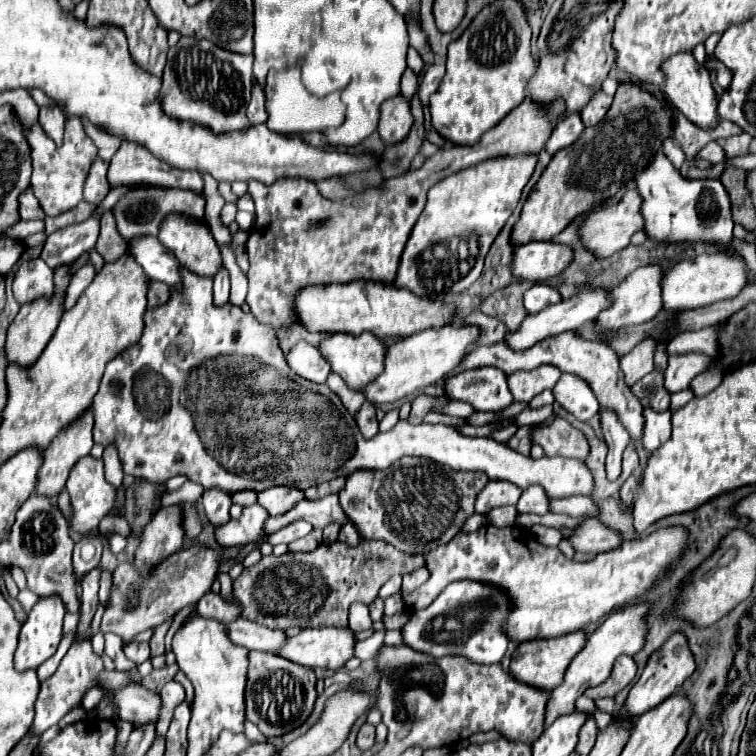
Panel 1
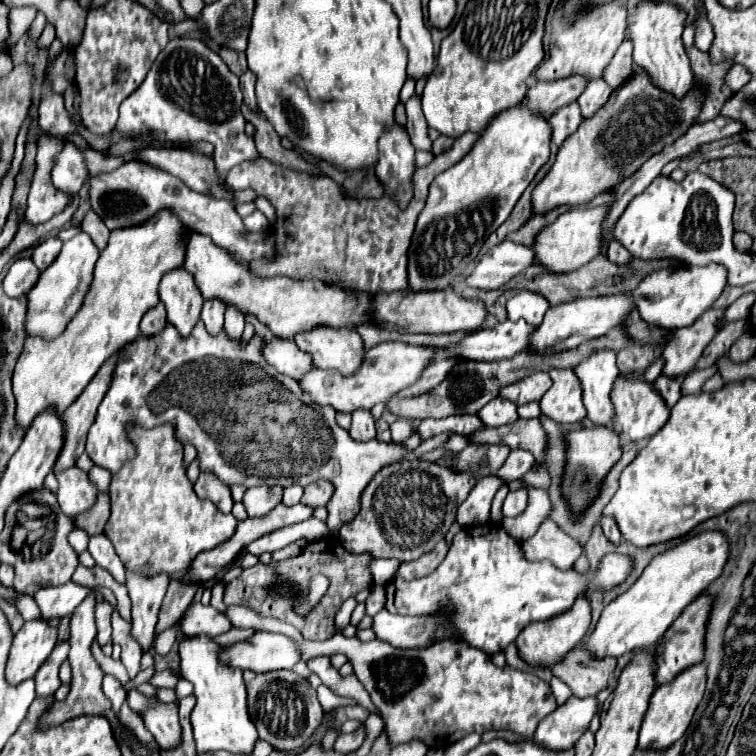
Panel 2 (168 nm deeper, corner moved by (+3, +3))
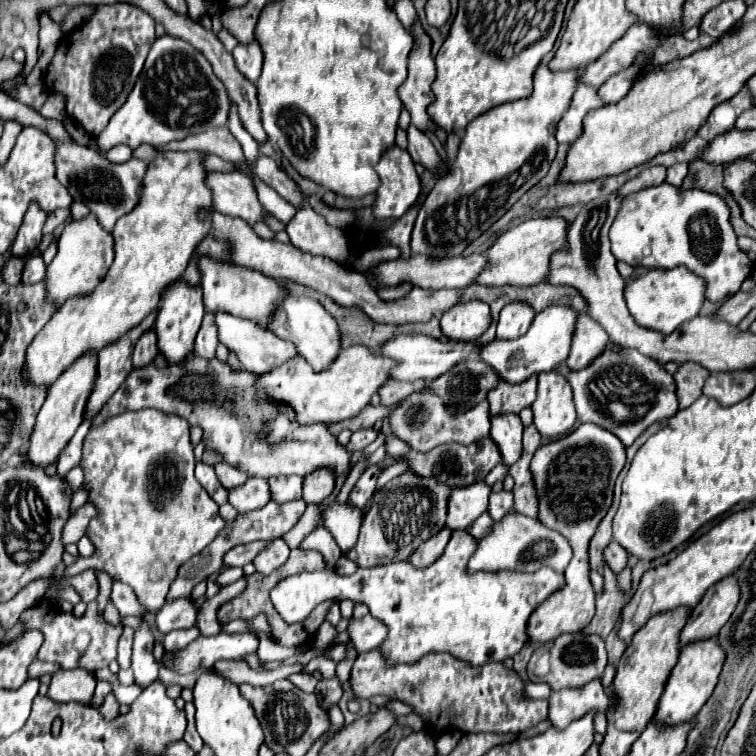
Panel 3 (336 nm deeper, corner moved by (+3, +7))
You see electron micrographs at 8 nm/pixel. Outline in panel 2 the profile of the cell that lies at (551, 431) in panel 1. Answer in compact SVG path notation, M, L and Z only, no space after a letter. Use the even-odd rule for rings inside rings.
M518 418L512 422L512 426L500 426L500 428L482 428L474 434L470 434L472 442L488 442L488 444L498 444L504 442L514 448L522 448L534 454L536 460L546 458L548 452L548 438L544 434L544 426L540 418Z

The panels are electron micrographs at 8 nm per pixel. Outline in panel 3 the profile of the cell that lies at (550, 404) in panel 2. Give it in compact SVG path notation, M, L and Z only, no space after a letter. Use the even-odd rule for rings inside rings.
M554 370L538 374L538 398L532 404L534 426L542 438L562 438L576 424L572 388Z

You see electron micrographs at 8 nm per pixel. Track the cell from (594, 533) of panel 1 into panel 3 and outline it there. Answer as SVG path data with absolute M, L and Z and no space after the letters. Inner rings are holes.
M508 512L500 522L494 522L490 532L478 540L478 546L468 560L468 572L480 572L480 570L516 570L516 572L536 572L542 566L548 566L556 572L564 572L568 562L572 560L572 548L568 540L554 530L548 530L546 526L540 526L536 518L528 518L518 512Z

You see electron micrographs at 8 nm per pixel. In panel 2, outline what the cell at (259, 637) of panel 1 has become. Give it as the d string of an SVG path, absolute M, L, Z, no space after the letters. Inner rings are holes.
M194 604L184 612L182 618L182 632L184 636L220 636L226 634L228 630L232 630L232 622L218 612L212 606L204 606L204 604Z

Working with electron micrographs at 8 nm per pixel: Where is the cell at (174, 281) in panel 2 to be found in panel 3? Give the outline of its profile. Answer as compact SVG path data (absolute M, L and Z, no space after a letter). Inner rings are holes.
M174 282L168 290L164 290L154 332L158 338L158 352L164 356L168 364L180 364L192 356L194 352L192 342L200 330L202 318L204 318L204 306L200 298L200 288L192 290L192 286L186 286L184 282Z

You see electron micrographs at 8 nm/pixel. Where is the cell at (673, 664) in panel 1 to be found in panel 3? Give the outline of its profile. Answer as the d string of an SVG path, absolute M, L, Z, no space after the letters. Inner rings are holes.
M734 574L710 586L702 602L694 608L688 624L684 626L680 634L680 644L684 646L688 642L716 636L724 626L724 622L728 622L728 618L732 616L732 610L736 610L738 600L740 600L740 586L736 584Z

